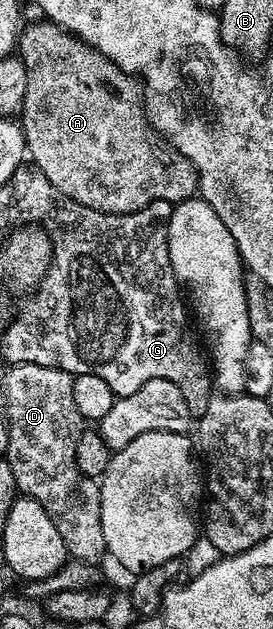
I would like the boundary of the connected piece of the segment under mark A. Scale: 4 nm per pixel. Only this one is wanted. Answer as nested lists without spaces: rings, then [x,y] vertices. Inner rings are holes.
[[[40,21],[24,28],[19,40],[19,57],[27,69],[27,97],[19,116],[21,128],[25,130],[25,150],[33,166],[37,167],[45,175],[50,188],[55,187],[62,190],[67,197],[73,199],[81,206],[89,209],[101,210],[105,214],[115,214],[120,217],[139,211],[151,205],[151,201],[167,201],[171,204],[182,203],[185,199],[192,199],[198,194],[197,171],[178,151],[166,145],[159,138],[156,131],[149,125],[149,120],[145,117],[143,106],[143,87],[134,76],[129,75],[123,69],[119,69],[103,53],[99,53],[94,47],[88,47],[82,39],[58,27],[50,21]]]

